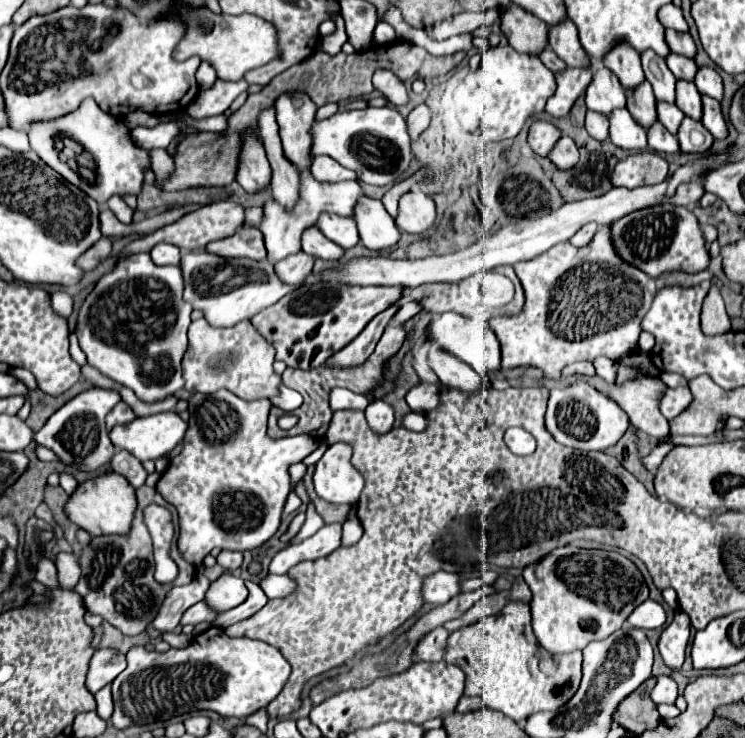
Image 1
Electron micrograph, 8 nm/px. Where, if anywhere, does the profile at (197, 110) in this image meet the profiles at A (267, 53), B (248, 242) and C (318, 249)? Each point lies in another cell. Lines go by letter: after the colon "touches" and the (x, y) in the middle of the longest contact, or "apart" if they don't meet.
A: touches (230, 80)
B: apart
C: apart

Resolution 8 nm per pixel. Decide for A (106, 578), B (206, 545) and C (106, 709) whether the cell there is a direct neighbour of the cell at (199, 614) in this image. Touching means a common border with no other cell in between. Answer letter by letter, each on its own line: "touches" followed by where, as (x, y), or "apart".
A: apart
B: apart
C: apart

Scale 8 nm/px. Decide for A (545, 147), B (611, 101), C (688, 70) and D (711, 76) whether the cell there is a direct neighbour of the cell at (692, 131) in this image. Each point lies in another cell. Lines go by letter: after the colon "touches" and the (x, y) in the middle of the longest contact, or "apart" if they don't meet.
A: apart
B: apart
C: apart
D: apart

